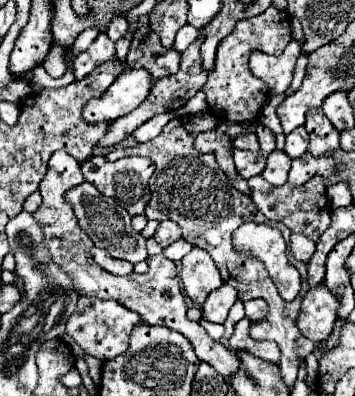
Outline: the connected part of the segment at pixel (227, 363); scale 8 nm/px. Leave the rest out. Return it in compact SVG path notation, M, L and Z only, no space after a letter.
M60 150L50 158L48 172L46 172L44 180L40 182L40 194L44 200L42 200L40 208L34 212L34 218L38 220L38 224L44 230L46 246L48 246L54 262L58 262L62 266L62 270L66 270L70 274L70 278L74 278L74 286L80 296L118 300L126 308L138 312L142 322L152 324L152 326L166 326L166 328L172 328L172 330L184 334L190 340L196 356L200 360L204 360L206 364L214 366L228 380L228 374L234 372L234 366L238 364L238 360L234 358L234 352L224 348L220 342L214 342L198 322L190 322L186 318L188 306L186 306L184 294L178 284L174 262L170 262L164 254L158 254L154 258L148 258L150 270L146 274L128 274L128 276L114 276L114 274L102 270L100 266L96 266L96 262L90 256L90 248L94 244L78 228L74 210L72 210L70 202L66 202L66 190L70 190L82 182L84 182L84 176L80 172L80 166L78 166L78 162L74 162L74 158L70 158L70 154Z

